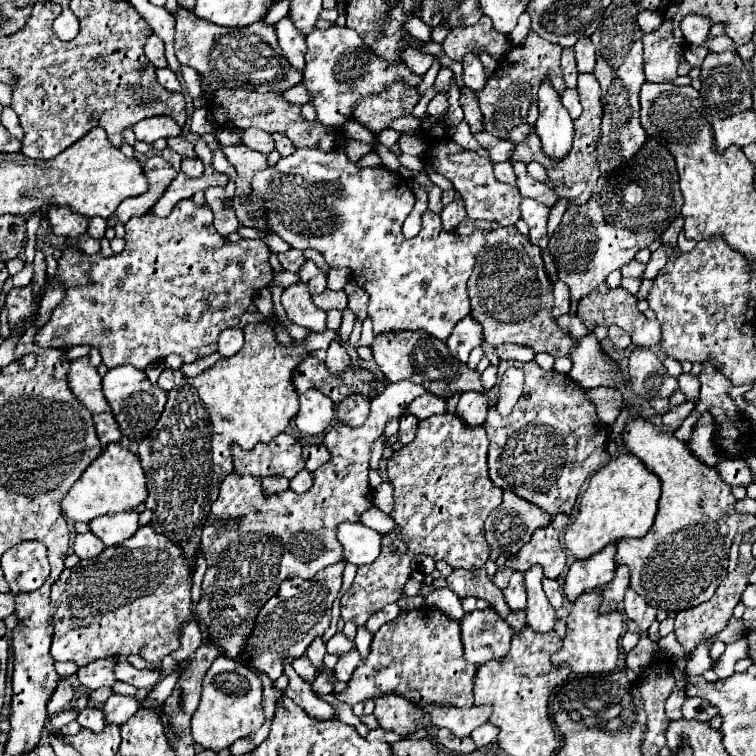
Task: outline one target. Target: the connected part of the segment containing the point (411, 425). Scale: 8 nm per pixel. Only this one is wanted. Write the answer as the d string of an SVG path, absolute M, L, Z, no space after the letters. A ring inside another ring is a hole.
M402 416L400 418L400 430L398 430L398 442L400 444L410 444L410 440L416 438L416 418L414 416Z

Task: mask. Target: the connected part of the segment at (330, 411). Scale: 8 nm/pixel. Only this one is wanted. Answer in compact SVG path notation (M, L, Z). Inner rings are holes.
M318 390L300 394L300 410L296 414L296 426L302 434L322 434L334 420L334 402Z

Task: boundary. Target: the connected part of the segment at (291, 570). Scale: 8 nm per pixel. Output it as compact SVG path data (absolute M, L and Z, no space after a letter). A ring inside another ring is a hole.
M402 380L396 384L388 382L384 392L372 398L370 416L362 426L348 428L348 426L342 426L340 422L336 422L324 434L324 442L322 442L330 450L332 458L314 472L314 484L306 494L296 494L292 490L284 490L280 494L264 496L260 480L252 478L252 476L230 474L222 480L220 494L218 494L216 502L212 504L210 516L206 520L206 526L204 526L202 538L200 538L202 550L204 550L204 556L208 562L208 570L206 570L204 582L202 582L202 598L198 602L198 616L206 628L206 636L212 640L212 644L220 644L224 656L236 658L236 660L240 660L240 656L244 656L244 640L248 640L248 636L252 634L252 628L254 628L260 608L268 602L268 598L272 598L278 592L278 586L286 578L312 578L318 570L344 560L344 554L340 552L340 544L336 540L336 528L342 522L360 522L360 516L374 506L372 490L368 484L368 474L370 474L368 460L370 460L372 444L376 442L376 438L382 436L386 422L390 418L402 416L404 408L416 396L420 396L424 392L426 392L426 388L422 388L414 382L408 382L408 380ZM232 516L242 518L240 526L224 528L224 530L214 528L216 520L226 520Z

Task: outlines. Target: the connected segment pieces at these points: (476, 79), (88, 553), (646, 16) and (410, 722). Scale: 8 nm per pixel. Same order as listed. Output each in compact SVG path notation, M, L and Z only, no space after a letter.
M466 54L462 60L462 66L464 66L464 84L470 90L480 92L486 84L486 74L484 74L484 66L480 58L476 54Z
M86 532L86 534L76 534L74 538L74 554L84 560L84 558L94 558L98 556L102 550L104 550L104 544L98 536L94 536L92 532Z
M644 10L638 12L638 24L640 24L642 32L656 30L660 26L660 22L662 22L662 16L656 12L644 12Z
M394 692L388 696L376 696L374 716L384 730L406 736L418 728L424 728L428 714L418 704L412 704L412 700Z

